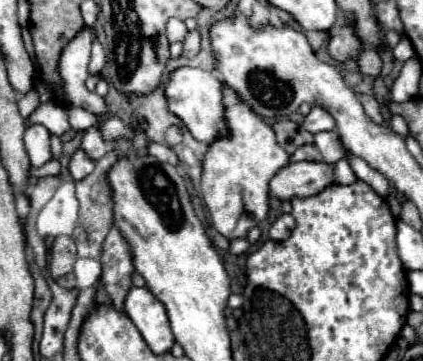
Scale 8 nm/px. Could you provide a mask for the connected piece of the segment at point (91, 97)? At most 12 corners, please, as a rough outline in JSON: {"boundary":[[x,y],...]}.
{"boundary":[[90,29],[64,47],[58,71],[66,107],[108,113],[104,97],[90,93]]}

